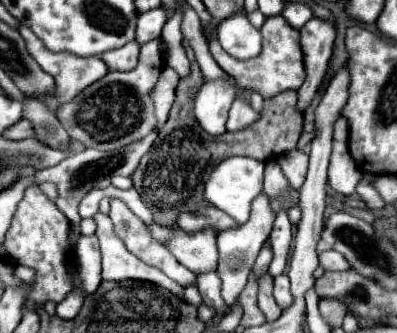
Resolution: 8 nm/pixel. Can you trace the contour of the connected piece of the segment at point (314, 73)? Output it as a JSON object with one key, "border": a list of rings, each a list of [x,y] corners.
{"border":[[[312,17],[302,29],[300,29],[300,43],[302,43],[302,51],[304,51],[304,63],[306,63],[306,81],[298,91],[298,111],[304,113],[328,67],[328,59],[332,55],[332,45],[336,39],[336,23],[328,21],[328,19],[318,19]]]}

